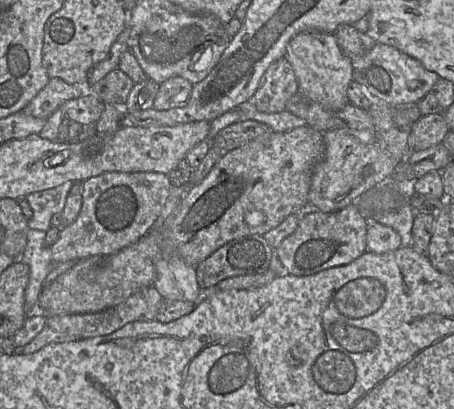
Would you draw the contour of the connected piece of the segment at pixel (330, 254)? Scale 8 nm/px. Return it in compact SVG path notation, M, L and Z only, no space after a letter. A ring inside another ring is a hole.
M355 204L335 212L309 209L301 214L295 231L276 248L286 273L296 276L313 275L328 268L348 264L366 251L369 220Z

